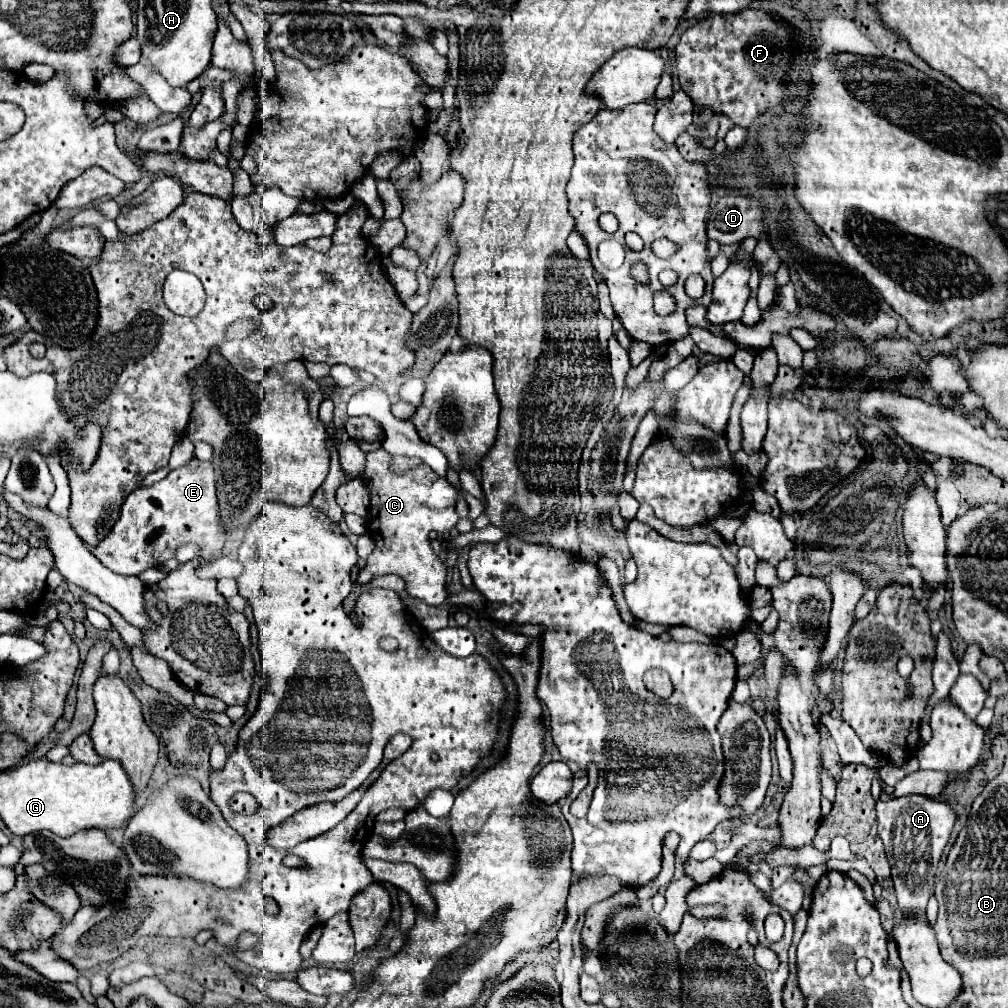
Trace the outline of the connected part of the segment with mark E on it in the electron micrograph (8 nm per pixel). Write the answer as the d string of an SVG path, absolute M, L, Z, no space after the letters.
M196 458L186 466L172 470L164 480L136 488L122 504L120 516L122 518L114 524L112 532L94 548L94 554L106 568L126 576L138 576L142 570L174 558L176 548L188 542L202 546L202 558L218 558L228 540L228 534L218 522L220 514L212 462Z

